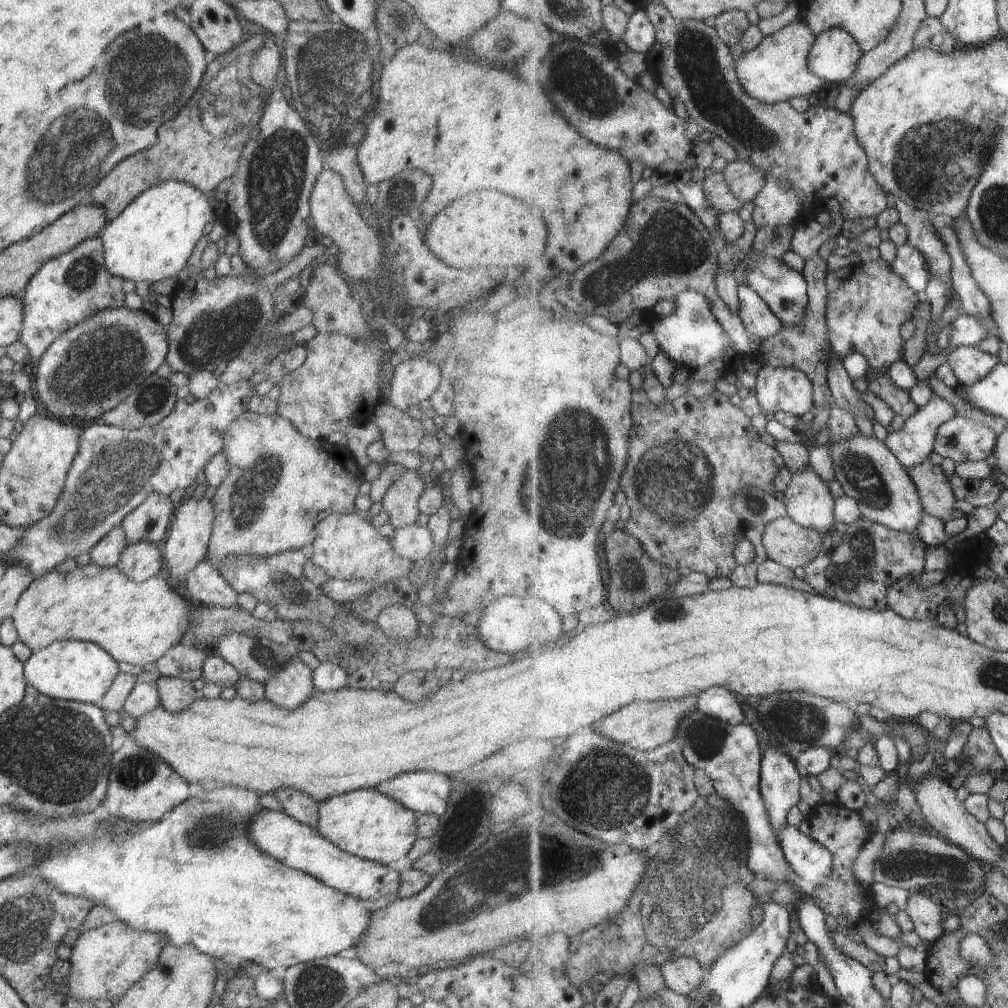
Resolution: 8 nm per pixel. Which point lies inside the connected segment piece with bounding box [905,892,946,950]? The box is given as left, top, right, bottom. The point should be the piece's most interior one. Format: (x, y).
(927, 915)

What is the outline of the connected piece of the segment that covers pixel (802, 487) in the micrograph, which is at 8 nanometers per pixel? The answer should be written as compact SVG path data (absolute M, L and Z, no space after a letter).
M812 465L793 474L785 491L784 502L790 518L794 518L798 524L820 530L825 535L835 529L837 499L832 494L831 486Z

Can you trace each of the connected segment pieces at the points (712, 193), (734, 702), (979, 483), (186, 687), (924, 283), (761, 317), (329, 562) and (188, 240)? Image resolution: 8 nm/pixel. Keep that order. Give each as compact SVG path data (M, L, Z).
M712 168L706 171L704 190L710 196L714 208L721 213L740 212L744 208L744 202L734 194L732 186L728 184L723 172L716 172Z
M713 687L698 696L698 711L734 725L747 723L743 704L729 688Z
M954 474L950 480L958 502L971 502L975 507L990 506L990 504L998 502L998 498L1002 494L1002 486L1004 486L995 474L984 480L964 480Z
M162 676L153 684L157 688L161 705L171 713L184 710L195 698L201 697L191 682L181 678Z
M906 244L899 248L899 254L893 263L894 272L902 276L904 282L918 294L923 300L927 295L930 278L930 264L928 258L912 244Z
M749 283L739 288L739 296L746 330L750 330L760 340L760 344L764 344L767 338L769 341L785 326L782 318L772 311L768 302Z
M359 512L330 514L315 528L315 539L309 547L310 559L319 566L330 579L346 579L376 582L380 585L407 578L413 563L403 559L392 550L388 538L378 532L378 528L364 519Z
M162 182L158 186L151 186L141 192L120 214L116 215L99 232L103 244L104 266L106 270L122 280L132 282L147 282L149 285L166 278L176 278L179 272L185 268L190 254L196 246L196 242L204 234L204 226L216 219L213 201L201 193L195 186L188 186L184 182Z

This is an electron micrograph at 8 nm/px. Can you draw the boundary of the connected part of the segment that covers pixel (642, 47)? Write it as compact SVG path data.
M637 10L630 17L628 30L622 41L631 51L647 54L656 39L657 31L654 24L648 19L644 10Z

